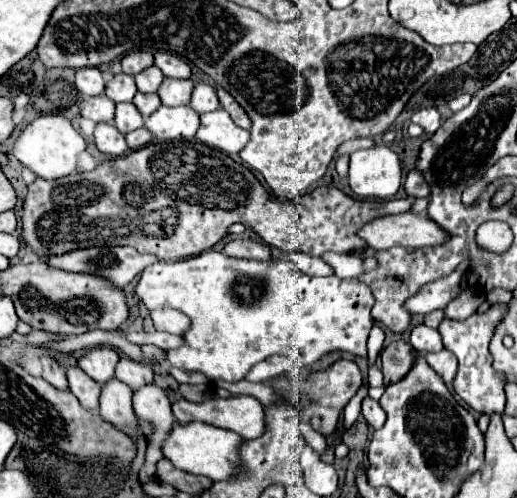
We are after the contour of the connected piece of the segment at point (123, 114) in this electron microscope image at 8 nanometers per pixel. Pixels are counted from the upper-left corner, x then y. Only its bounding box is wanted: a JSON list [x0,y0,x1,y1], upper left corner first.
[114,103,144,135]

